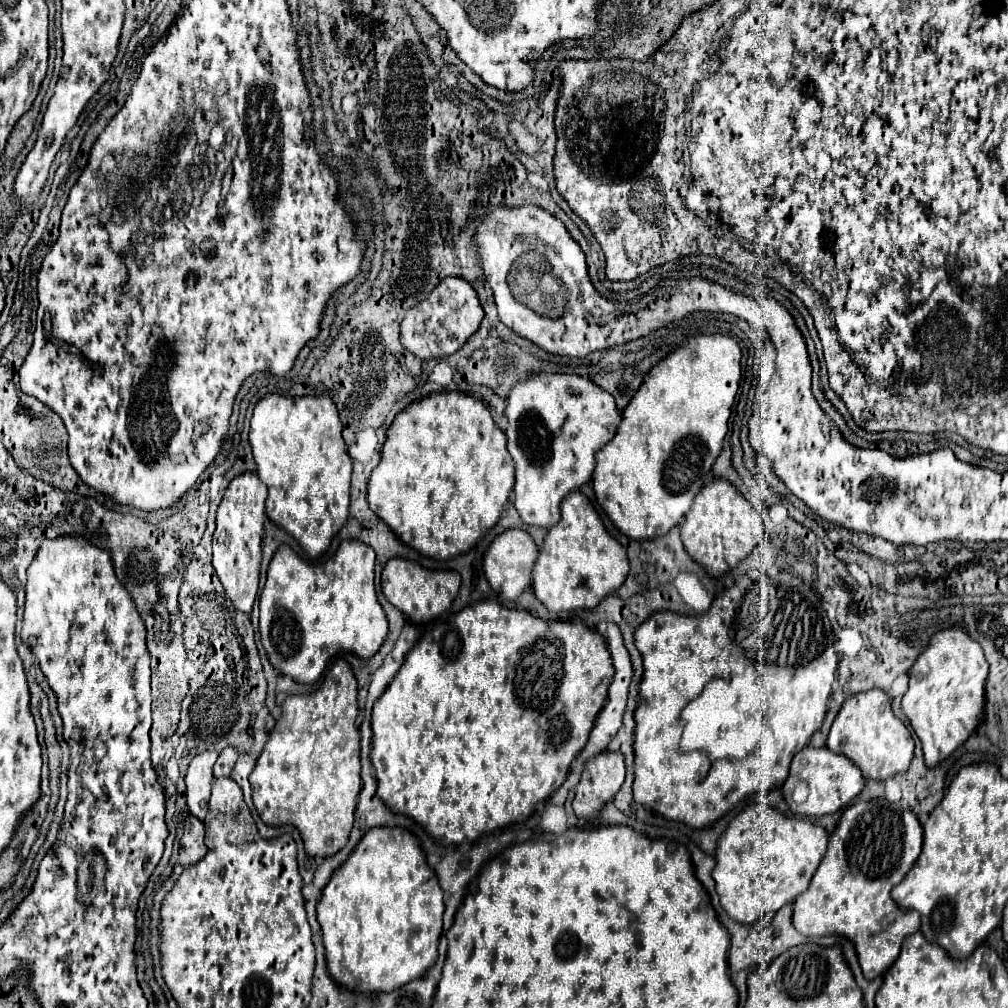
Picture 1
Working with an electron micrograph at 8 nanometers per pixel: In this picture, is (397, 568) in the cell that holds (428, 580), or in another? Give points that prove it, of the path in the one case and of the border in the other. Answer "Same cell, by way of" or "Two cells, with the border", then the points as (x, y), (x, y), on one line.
Same cell, by way of (425, 574), (410, 584)

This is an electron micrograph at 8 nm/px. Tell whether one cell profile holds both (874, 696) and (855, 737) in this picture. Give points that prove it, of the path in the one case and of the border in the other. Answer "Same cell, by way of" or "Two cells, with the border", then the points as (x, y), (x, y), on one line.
Same cell, by way of (861, 716)

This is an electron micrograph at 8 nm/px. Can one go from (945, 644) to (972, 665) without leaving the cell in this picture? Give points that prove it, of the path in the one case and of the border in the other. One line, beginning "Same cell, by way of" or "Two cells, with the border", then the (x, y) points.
Same cell, by way of (961, 657)

